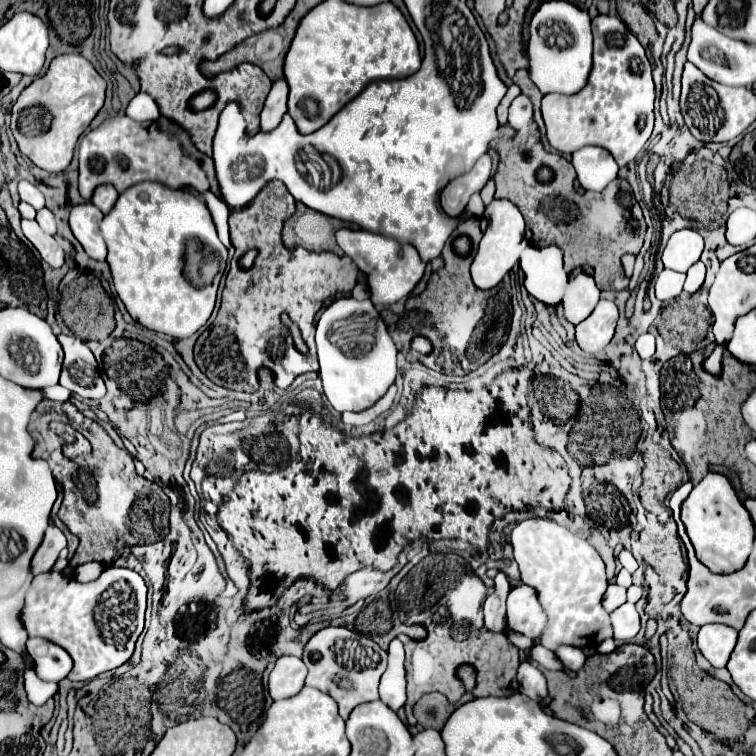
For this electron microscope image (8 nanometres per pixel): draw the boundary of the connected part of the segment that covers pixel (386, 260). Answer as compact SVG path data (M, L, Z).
M339 229L337 243L345 251L345 255L349 255L355 261L355 265L367 275L371 301L375 305L391 305L407 297L425 273L425 263L419 259L417 251L411 245L401 247L391 237L363 231L363 229Z

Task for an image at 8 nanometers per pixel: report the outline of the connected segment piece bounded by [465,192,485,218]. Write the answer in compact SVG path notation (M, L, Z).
M480 192L475 193L470 198L465 211L471 211L471 210L473 211L475 210L475 214L473 214L473 216L476 216L477 218L483 217L485 206L481 199Z

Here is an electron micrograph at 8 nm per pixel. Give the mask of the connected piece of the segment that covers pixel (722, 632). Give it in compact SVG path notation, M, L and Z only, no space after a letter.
M703 625L697 635L697 645L713 667L725 667L733 647L737 645L737 631L725 625Z

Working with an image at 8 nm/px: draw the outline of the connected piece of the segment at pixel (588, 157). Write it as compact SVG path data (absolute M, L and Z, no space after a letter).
M581 147L573 153L573 167L583 189L603 191L613 179L617 179L617 163L603 147Z

